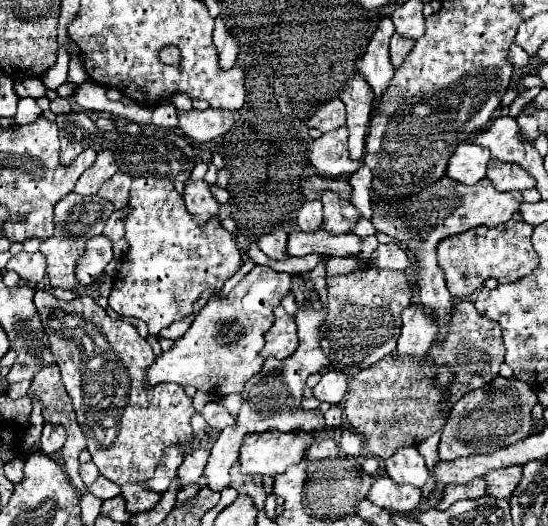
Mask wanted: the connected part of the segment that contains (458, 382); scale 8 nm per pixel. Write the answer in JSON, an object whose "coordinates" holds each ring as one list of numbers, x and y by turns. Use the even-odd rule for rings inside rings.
{"coordinates":[[467,299,455,303,453,313,451,313,449,335,441,347,433,347,433,349,435,351,431,351,431,359,435,359,435,365,449,363,453,367,455,381,451,383,451,389,449,389,451,403,459,401,467,391,483,387,491,379,495,379,499,375,499,365,505,359,505,347,503,347,499,323,479,315,475,305]]}

